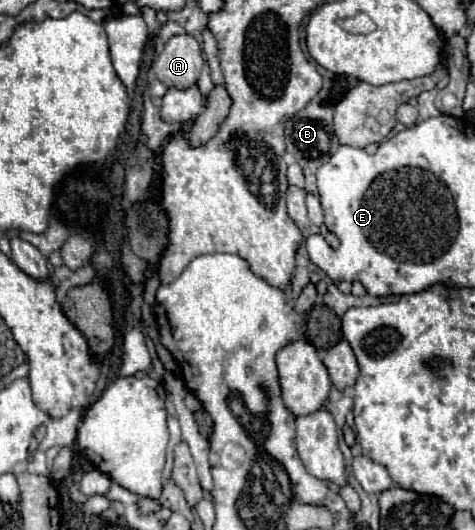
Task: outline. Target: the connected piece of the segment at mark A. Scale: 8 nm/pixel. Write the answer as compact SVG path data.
M176 35L154 59L152 71L166 87L188 89L198 81L202 65L204 59L198 41L190 35Z

